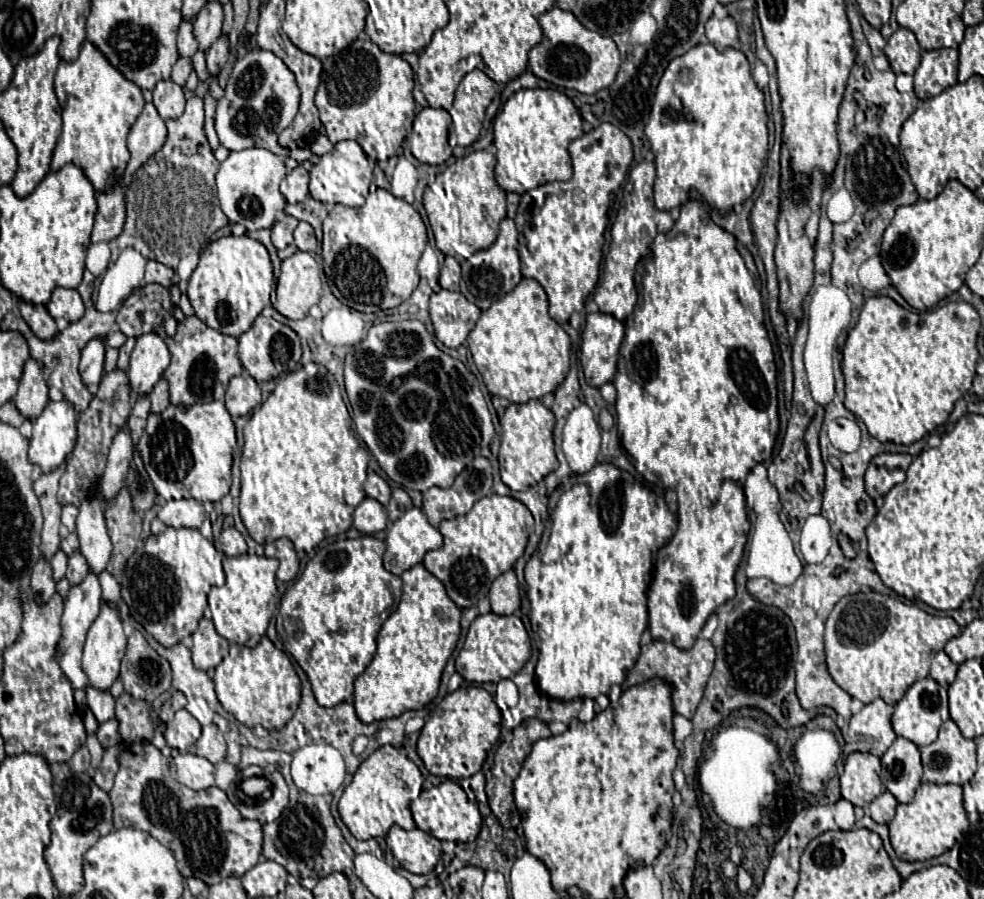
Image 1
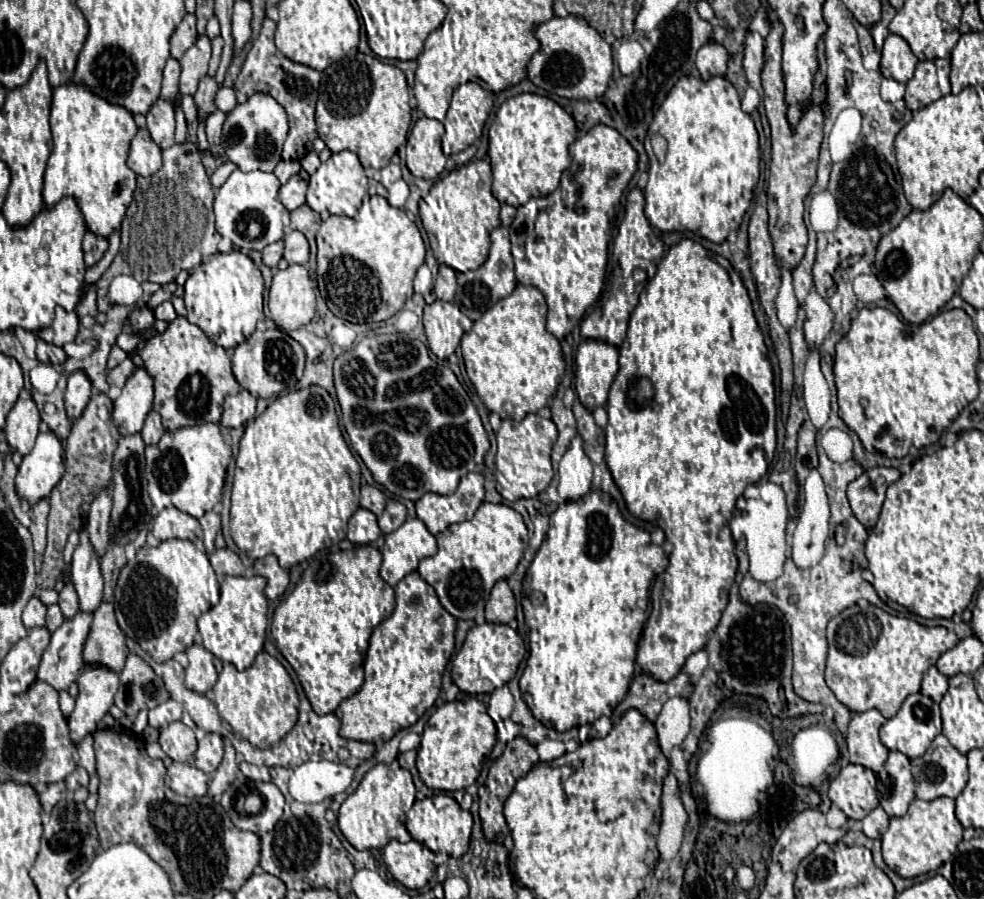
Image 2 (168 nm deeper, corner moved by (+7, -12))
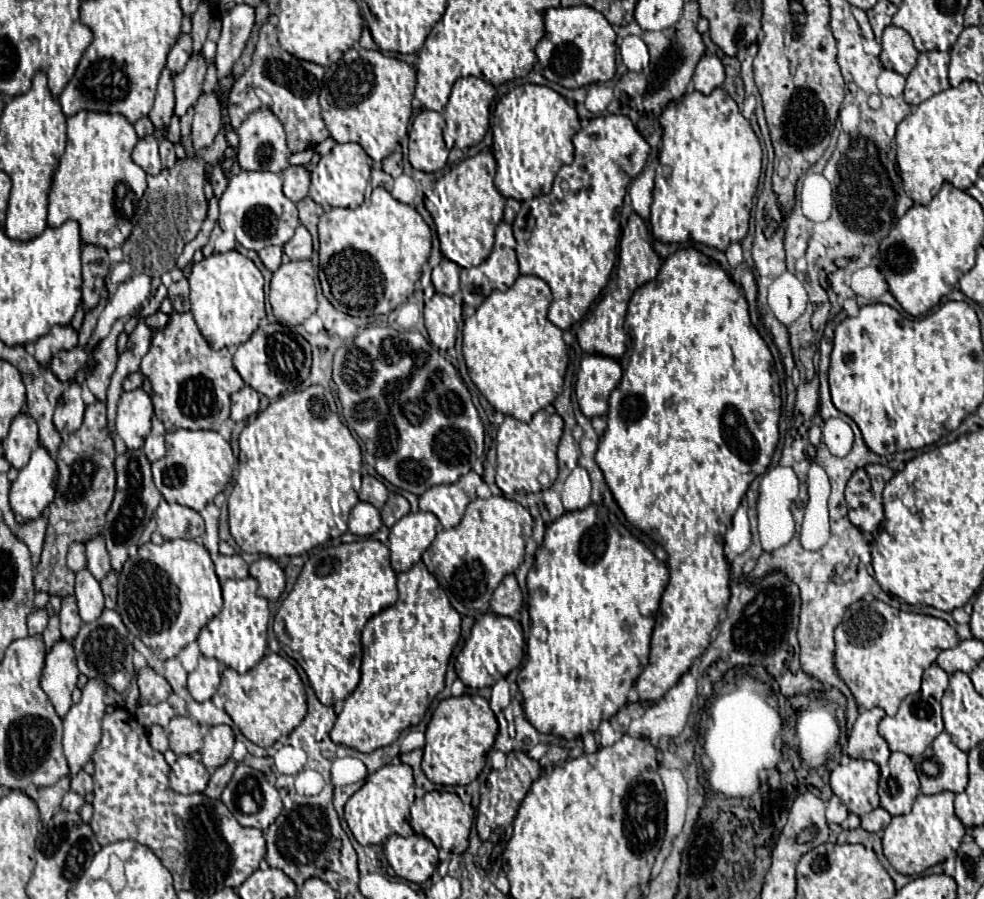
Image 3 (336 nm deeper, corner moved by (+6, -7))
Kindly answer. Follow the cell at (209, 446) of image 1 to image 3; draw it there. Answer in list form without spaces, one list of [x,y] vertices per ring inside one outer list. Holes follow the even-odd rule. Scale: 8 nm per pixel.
[[[177,430],[173,434],[165,434],[165,446],[167,454],[153,462],[155,486],[167,502],[183,504],[197,512],[203,510],[231,480],[235,456],[229,442],[213,430]]]

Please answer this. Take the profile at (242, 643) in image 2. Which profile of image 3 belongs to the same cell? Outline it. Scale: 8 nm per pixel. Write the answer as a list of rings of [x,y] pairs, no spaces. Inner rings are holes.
[[[243,578],[243,580],[227,580],[223,584],[223,610],[201,628],[197,644],[201,654],[207,658],[215,658],[227,668],[245,674],[251,670],[267,652],[267,631],[271,614],[267,600],[257,596],[257,580]]]

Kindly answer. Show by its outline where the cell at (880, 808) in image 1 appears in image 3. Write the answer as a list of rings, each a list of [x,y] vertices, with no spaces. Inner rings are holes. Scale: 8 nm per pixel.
[[[875,808],[873,812],[869,812],[869,814],[865,814],[861,818],[861,828],[865,828],[867,832],[879,834],[879,832],[883,832],[883,828],[889,822],[891,822],[891,814],[887,810],[883,810],[883,808]]]

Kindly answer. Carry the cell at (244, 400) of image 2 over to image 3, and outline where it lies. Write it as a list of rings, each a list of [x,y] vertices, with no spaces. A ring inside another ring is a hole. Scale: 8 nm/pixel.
[[[243,386],[231,396],[231,420],[239,422],[259,410],[259,394],[251,386]]]

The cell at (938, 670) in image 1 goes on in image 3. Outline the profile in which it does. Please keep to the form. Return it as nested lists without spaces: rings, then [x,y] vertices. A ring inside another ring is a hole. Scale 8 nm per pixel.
[[[931,664],[931,666],[925,670],[925,674],[923,674],[921,692],[923,692],[925,696],[933,696],[933,698],[941,700],[943,692],[947,690],[947,680],[949,680],[947,672],[941,670],[937,664]]]

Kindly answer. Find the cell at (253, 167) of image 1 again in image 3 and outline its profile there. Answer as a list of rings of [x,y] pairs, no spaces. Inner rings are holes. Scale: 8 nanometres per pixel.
[[[239,172],[229,178],[229,186],[219,200],[219,226],[221,230],[233,230],[237,242],[249,250],[261,250],[265,246],[285,246],[293,238],[299,226],[297,206],[283,194],[281,176],[275,172]]]

